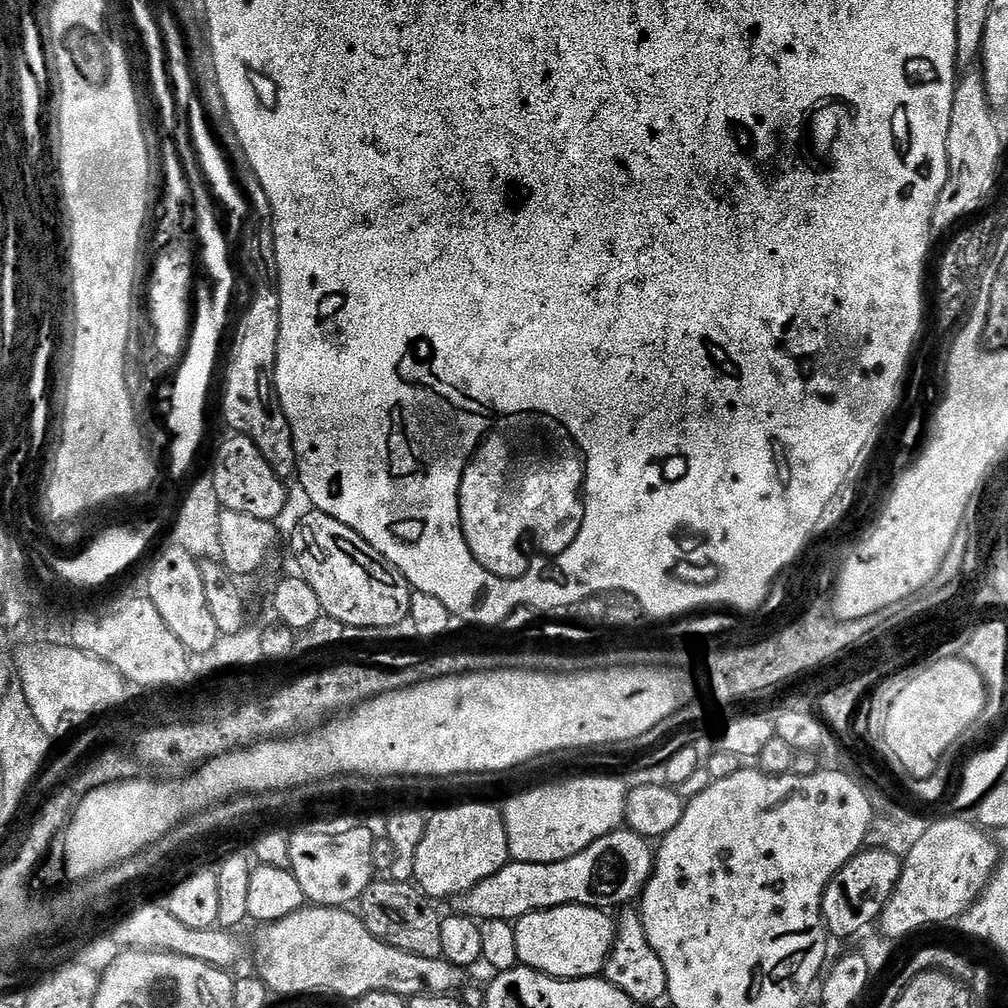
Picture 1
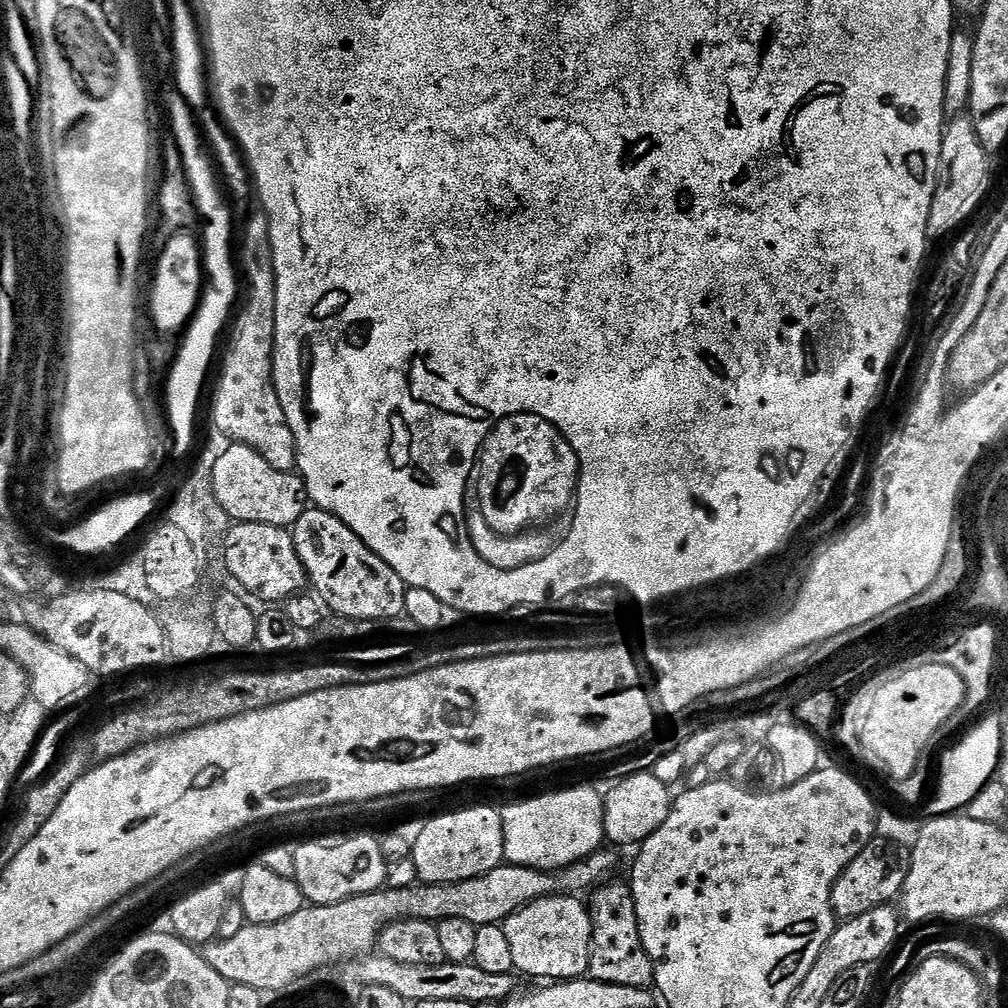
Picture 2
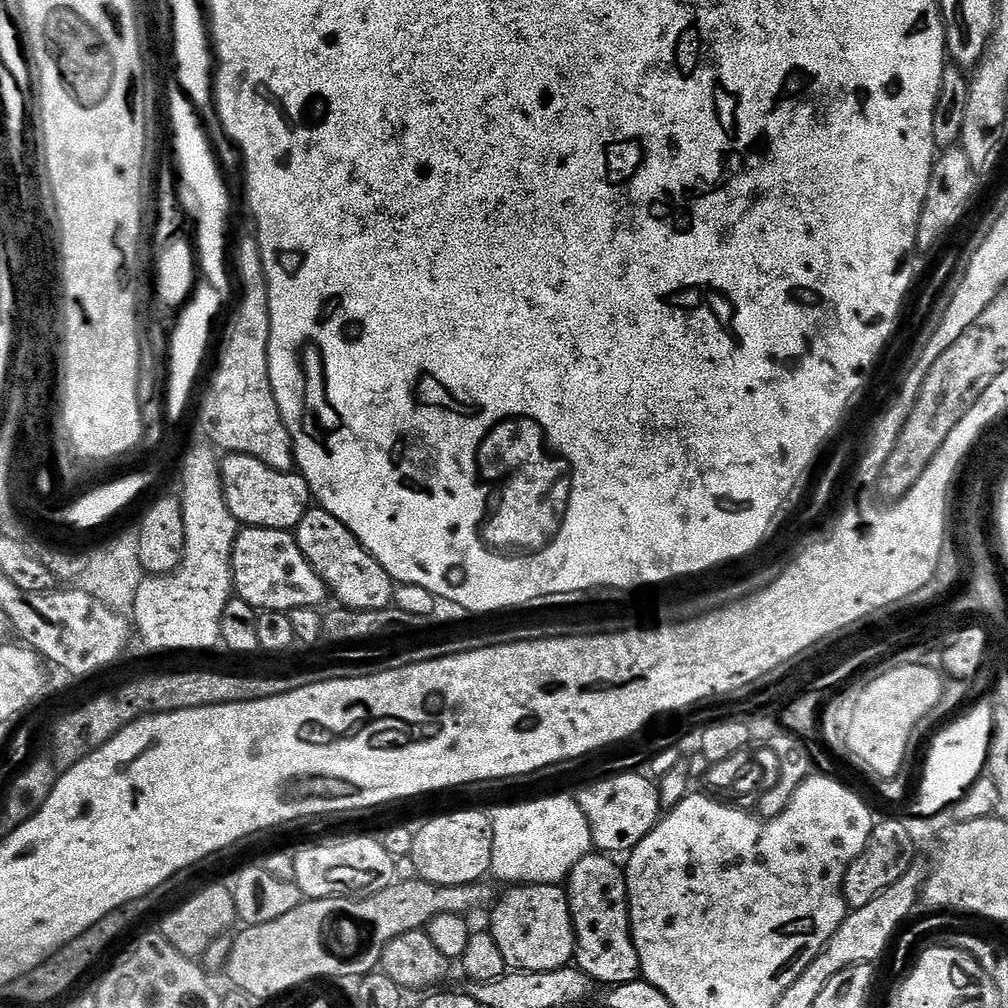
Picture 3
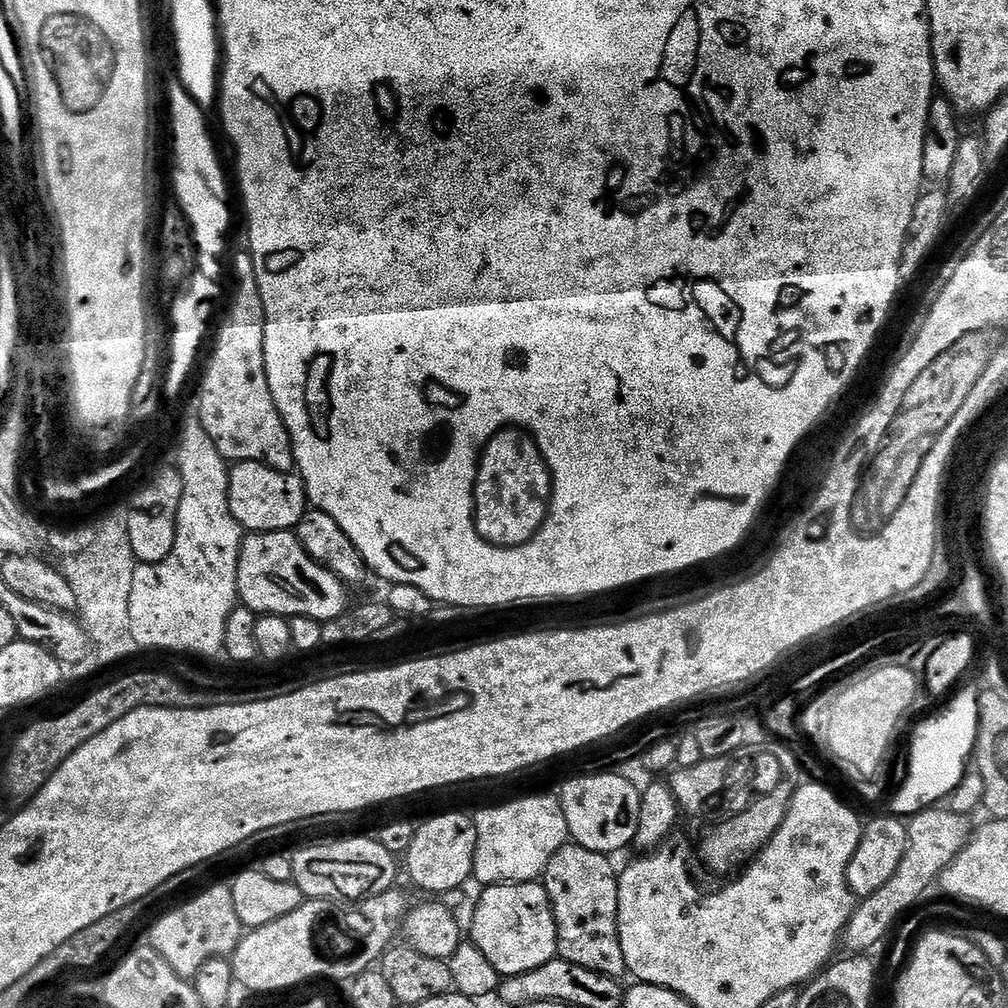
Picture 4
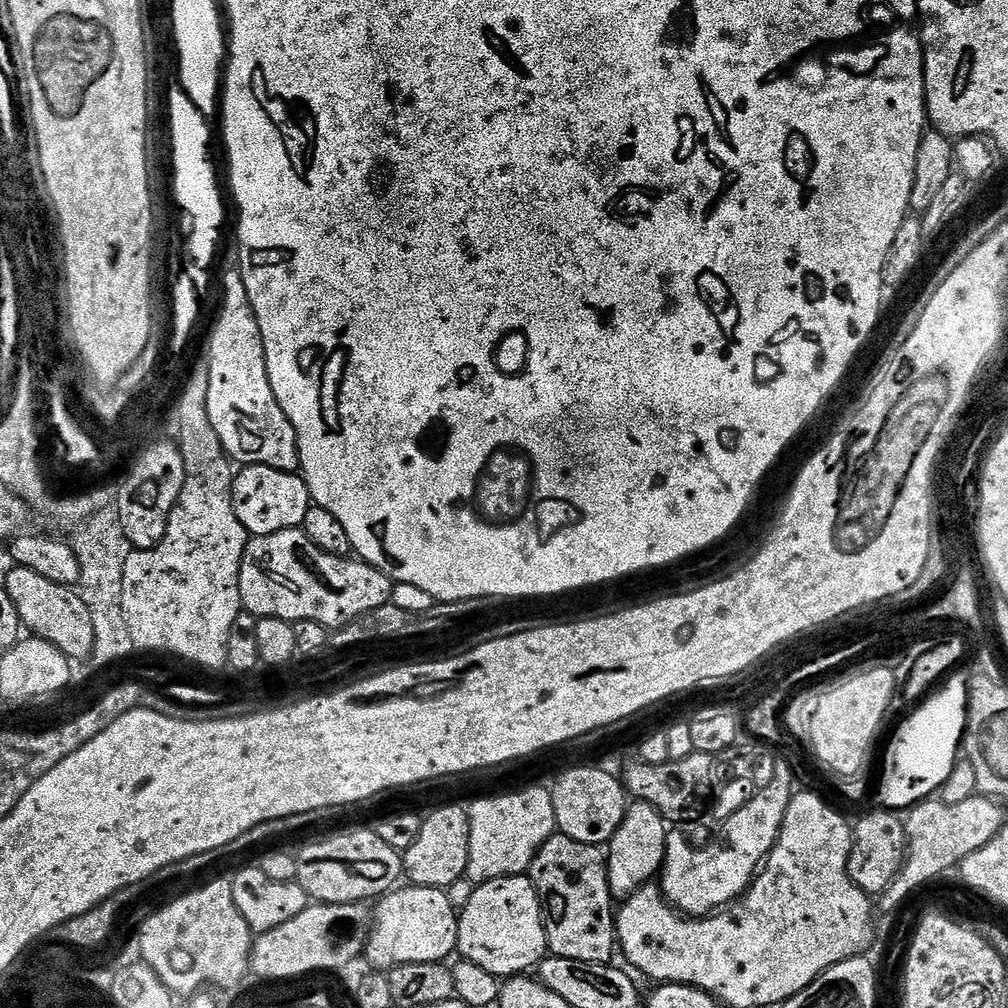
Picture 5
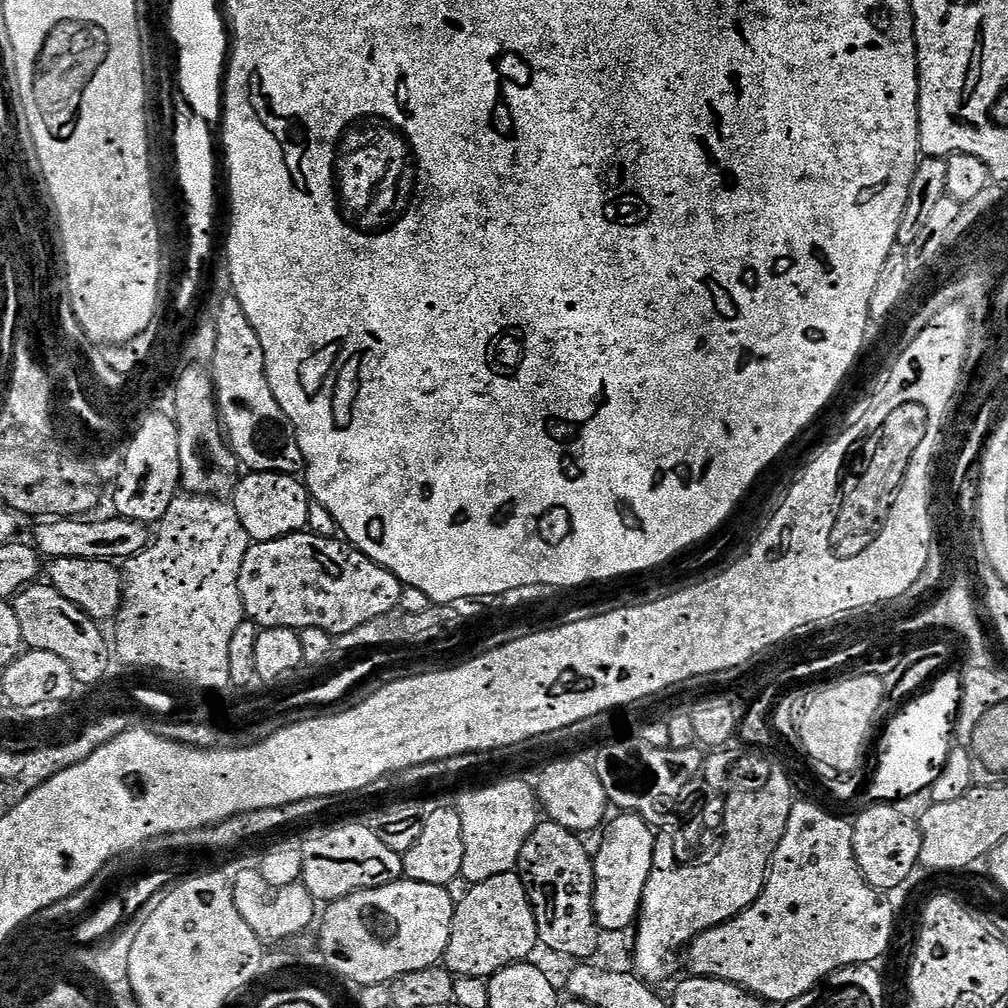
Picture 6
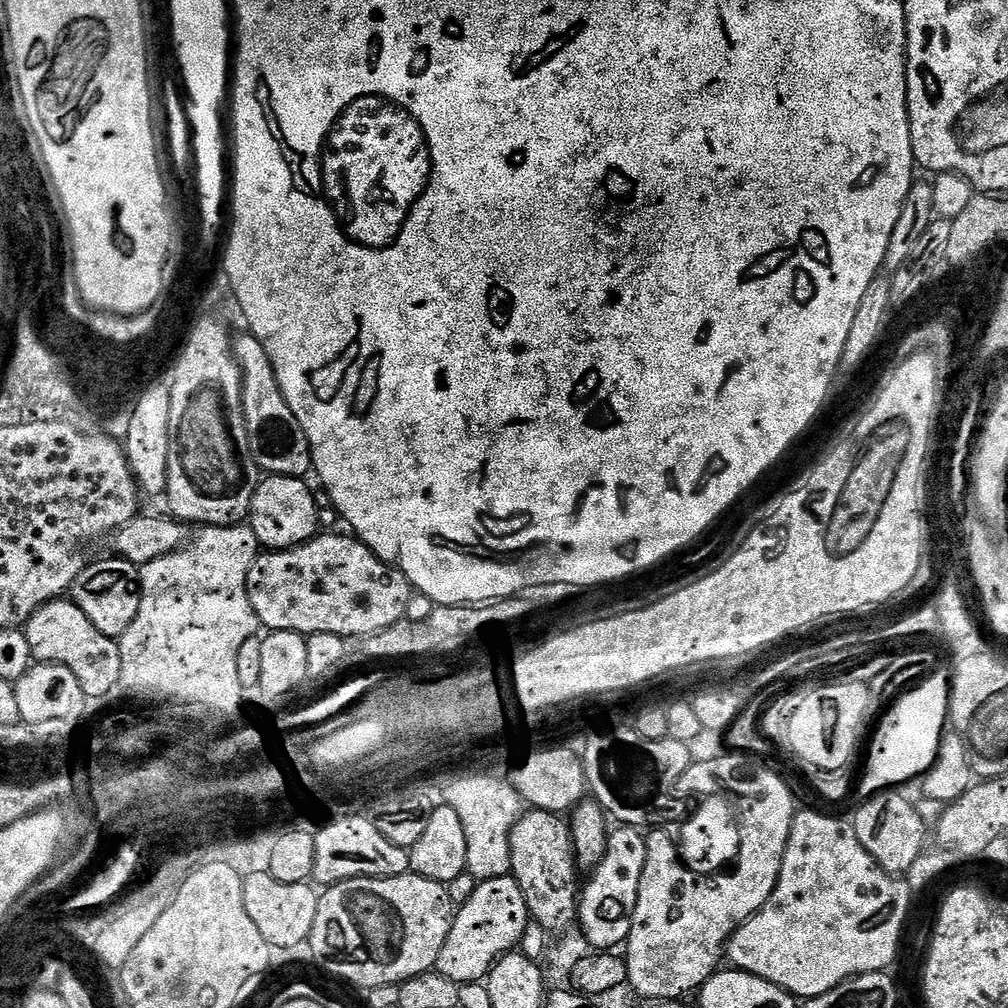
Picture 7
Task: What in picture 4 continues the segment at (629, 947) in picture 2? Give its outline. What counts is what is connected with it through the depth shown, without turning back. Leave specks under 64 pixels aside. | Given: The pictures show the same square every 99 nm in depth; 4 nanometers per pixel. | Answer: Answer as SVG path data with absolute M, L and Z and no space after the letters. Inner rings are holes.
M569 842L554 856L544 871L542 883L548 892L556 918L556 936L560 939L556 951L559 959L579 968L601 972L604 976L620 978L628 972L626 958L622 958L622 942L618 938L618 868L602 852L586 850L581 844Z

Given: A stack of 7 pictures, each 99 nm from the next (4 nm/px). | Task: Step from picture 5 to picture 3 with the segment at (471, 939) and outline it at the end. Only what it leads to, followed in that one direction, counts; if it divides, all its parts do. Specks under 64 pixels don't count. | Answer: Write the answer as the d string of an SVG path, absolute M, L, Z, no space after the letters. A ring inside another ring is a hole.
M525 884L507 889L504 897L495 901L490 931L502 958L509 969L522 972L534 970L558 970L573 963L576 955L576 935L572 929L572 911L568 905L568 893L558 884Z

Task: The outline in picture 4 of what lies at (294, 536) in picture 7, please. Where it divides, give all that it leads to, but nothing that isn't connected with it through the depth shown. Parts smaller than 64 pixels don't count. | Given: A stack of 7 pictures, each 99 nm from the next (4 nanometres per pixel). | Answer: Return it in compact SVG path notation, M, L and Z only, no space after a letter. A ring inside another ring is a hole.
M242 460L231 465L228 474L228 501L241 529L254 532L287 532L295 529L309 511L308 491L299 475L279 472L269 464Z

